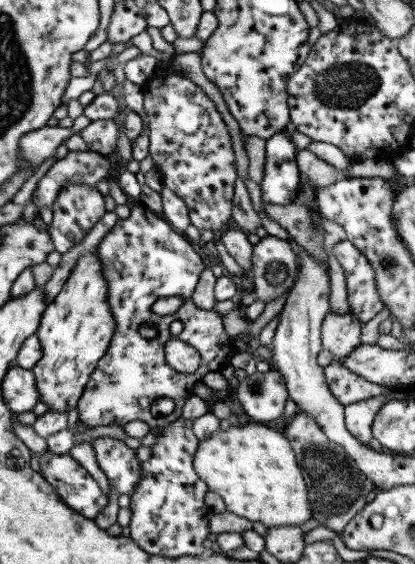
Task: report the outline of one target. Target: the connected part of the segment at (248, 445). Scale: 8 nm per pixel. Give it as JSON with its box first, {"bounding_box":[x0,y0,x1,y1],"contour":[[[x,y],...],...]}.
{"bounding_box":[192,422,313,527],"contour":[[[233,422],[226,431],[219,427],[210,438],[199,441],[192,466],[209,490],[223,498],[226,508],[242,518],[262,522],[266,527],[291,524],[300,526],[313,518],[312,507],[308,502],[308,488],[302,478],[302,470],[294,460],[294,450],[290,442],[280,432],[265,424],[252,422],[239,425]]]}

